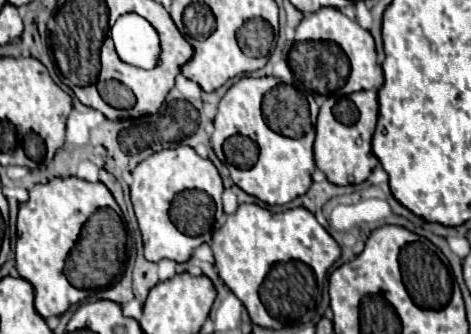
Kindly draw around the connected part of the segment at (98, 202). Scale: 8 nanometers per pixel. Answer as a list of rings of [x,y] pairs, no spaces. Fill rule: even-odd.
[[[76,176],[52,178],[46,184],[36,184],[30,190],[28,202],[20,204],[18,210],[18,240],[16,240],[16,268],[22,278],[34,286],[34,304],[42,318],[62,316],[72,304],[78,304],[86,298],[84,290],[74,288],[64,276],[64,262],[68,252],[78,240],[82,224],[98,208],[114,208],[120,214],[120,208],[102,182],[86,182]]]

